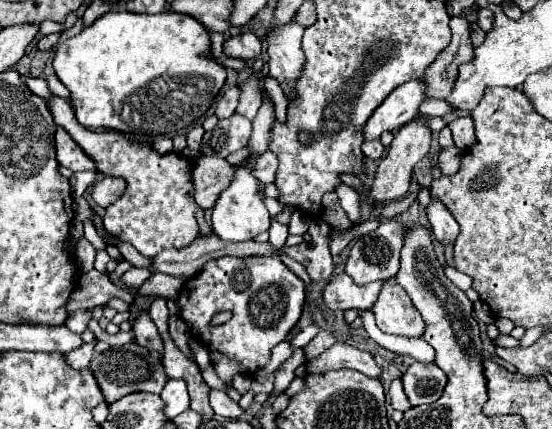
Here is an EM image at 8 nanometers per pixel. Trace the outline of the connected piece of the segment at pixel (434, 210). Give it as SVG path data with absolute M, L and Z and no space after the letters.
M431 197L431 203L427 207L427 219L429 219L439 243L441 241L451 241L451 243L455 241L455 237L459 233L459 225L453 219L453 215L447 211L447 207L435 197Z

